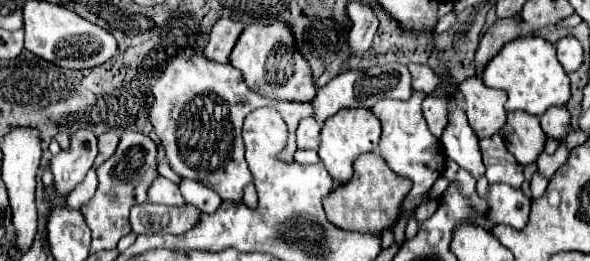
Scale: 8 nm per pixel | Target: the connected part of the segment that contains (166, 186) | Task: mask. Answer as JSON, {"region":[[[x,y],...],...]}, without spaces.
{"region":[[[158,176],[150,184],[148,200],[150,202],[158,202],[158,204],[168,204],[168,206],[182,206],[184,204],[184,198],[182,198],[178,186],[172,180],[162,178],[162,176]]]}

